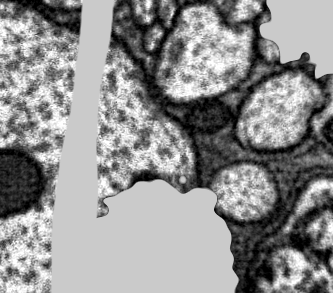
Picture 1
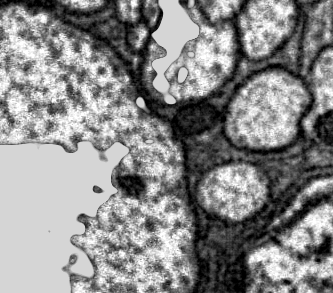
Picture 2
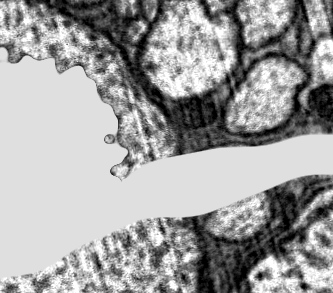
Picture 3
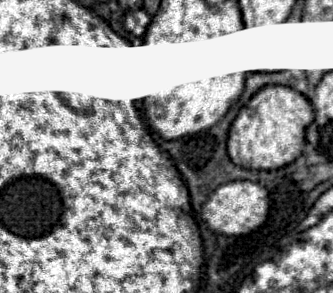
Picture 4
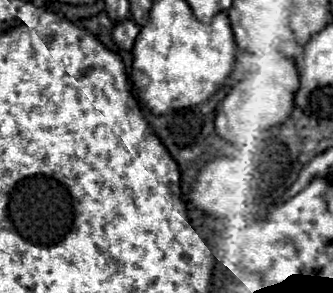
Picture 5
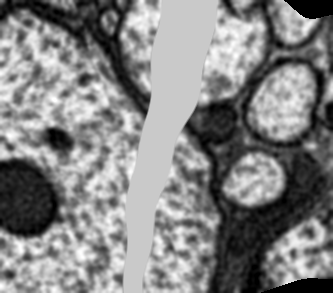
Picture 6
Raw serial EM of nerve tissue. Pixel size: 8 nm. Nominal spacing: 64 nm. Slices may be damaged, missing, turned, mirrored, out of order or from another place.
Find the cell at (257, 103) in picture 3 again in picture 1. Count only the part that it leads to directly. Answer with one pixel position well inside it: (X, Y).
(274, 115)

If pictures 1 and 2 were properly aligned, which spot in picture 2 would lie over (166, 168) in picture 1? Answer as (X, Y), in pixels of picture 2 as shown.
(152, 167)

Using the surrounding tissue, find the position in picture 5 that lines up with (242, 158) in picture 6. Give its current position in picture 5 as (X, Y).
(212, 165)

